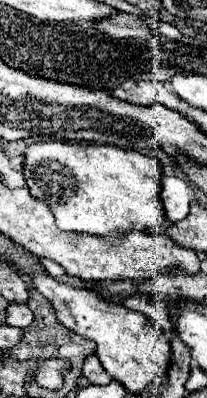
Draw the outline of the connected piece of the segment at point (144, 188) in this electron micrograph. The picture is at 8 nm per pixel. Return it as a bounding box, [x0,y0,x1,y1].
[25,142,169,236]

